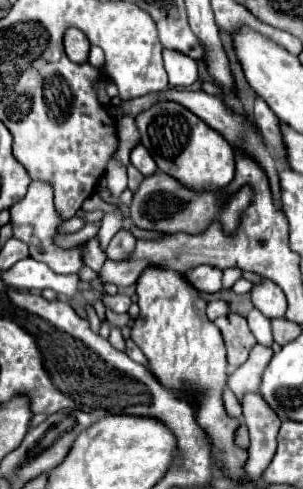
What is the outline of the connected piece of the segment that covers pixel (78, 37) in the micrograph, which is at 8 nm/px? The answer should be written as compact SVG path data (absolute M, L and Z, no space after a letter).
M68 28L64 34L64 48L66 54L72 62L86 62L88 60L88 52L90 52L90 42L84 36L84 32L80 32L78 28Z

